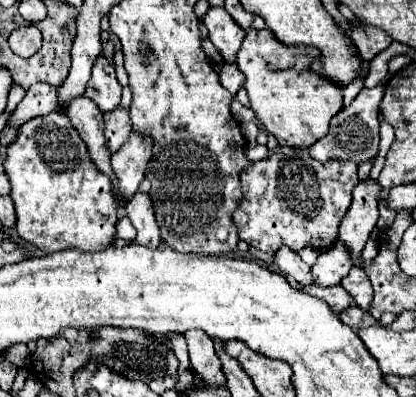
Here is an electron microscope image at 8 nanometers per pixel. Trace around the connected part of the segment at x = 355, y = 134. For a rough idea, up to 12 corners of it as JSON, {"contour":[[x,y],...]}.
{"contour":[[384,87],[362,89],[332,117],[312,159],[362,163],[378,153]]}

